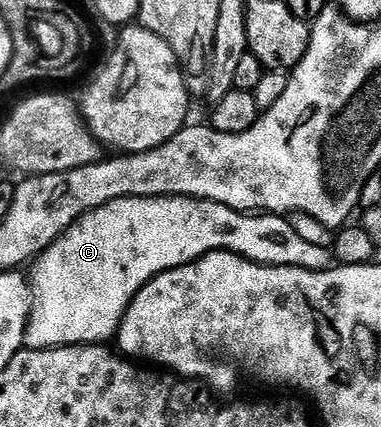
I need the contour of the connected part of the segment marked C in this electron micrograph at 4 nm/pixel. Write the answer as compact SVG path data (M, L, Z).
M174 195L160 199L148 199L147 197L116 199L99 209L88 211L87 214L81 215L50 247L37 256L35 262L32 264L32 267L34 266L33 275L31 274L33 312L29 314L29 326L27 328L28 346L32 350L42 351L48 347L101 345L106 341L112 340L121 327L121 319L125 316L125 310L129 308L129 303L152 279L176 267L186 267L189 263L194 263L196 259L202 259L203 256L208 255L210 251L233 251L236 255L242 255L245 259L251 259L255 263L268 263L270 267L302 267L308 271L328 271L335 263L333 252L330 248L311 245L308 241L303 241L303 237L299 237L299 233L295 233L292 222L280 215L236 211L222 203L212 203L209 199L190 199L184 195Z

